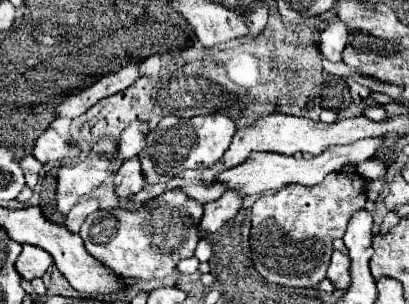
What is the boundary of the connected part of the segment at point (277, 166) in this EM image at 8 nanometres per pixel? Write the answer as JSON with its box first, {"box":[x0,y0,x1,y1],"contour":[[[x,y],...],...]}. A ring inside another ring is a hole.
{"box":[214,137,384,197],"contour":[[[382,137],[378,139],[362,139],[344,147],[330,147],[324,153],[310,157],[310,159],[296,159],[296,157],[286,157],[286,155],[278,155],[278,153],[252,153],[242,165],[236,165],[234,169],[226,169],[222,171],[214,181],[222,183],[226,189],[234,189],[238,191],[240,197],[250,197],[250,195],[260,195],[264,191],[270,189],[280,189],[282,185],[288,183],[300,183],[300,185],[316,185],[324,179],[324,175],[328,173],[336,173],[340,171],[344,165],[348,163],[362,163],[366,159],[370,159],[380,147],[384,145]]]}

